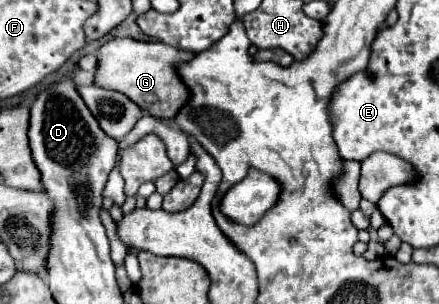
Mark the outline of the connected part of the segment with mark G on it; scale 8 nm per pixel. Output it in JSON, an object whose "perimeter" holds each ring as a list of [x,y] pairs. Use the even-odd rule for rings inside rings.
{"perimeter":[[[112,37],[98,49],[98,67],[94,83],[132,99],[140,109],[158,119],[172,119],[188,99],[188,89],[176,73],[176,65],[192,59],[188,51],[176,51],[160,41],[136,41],[130,37]]]}

